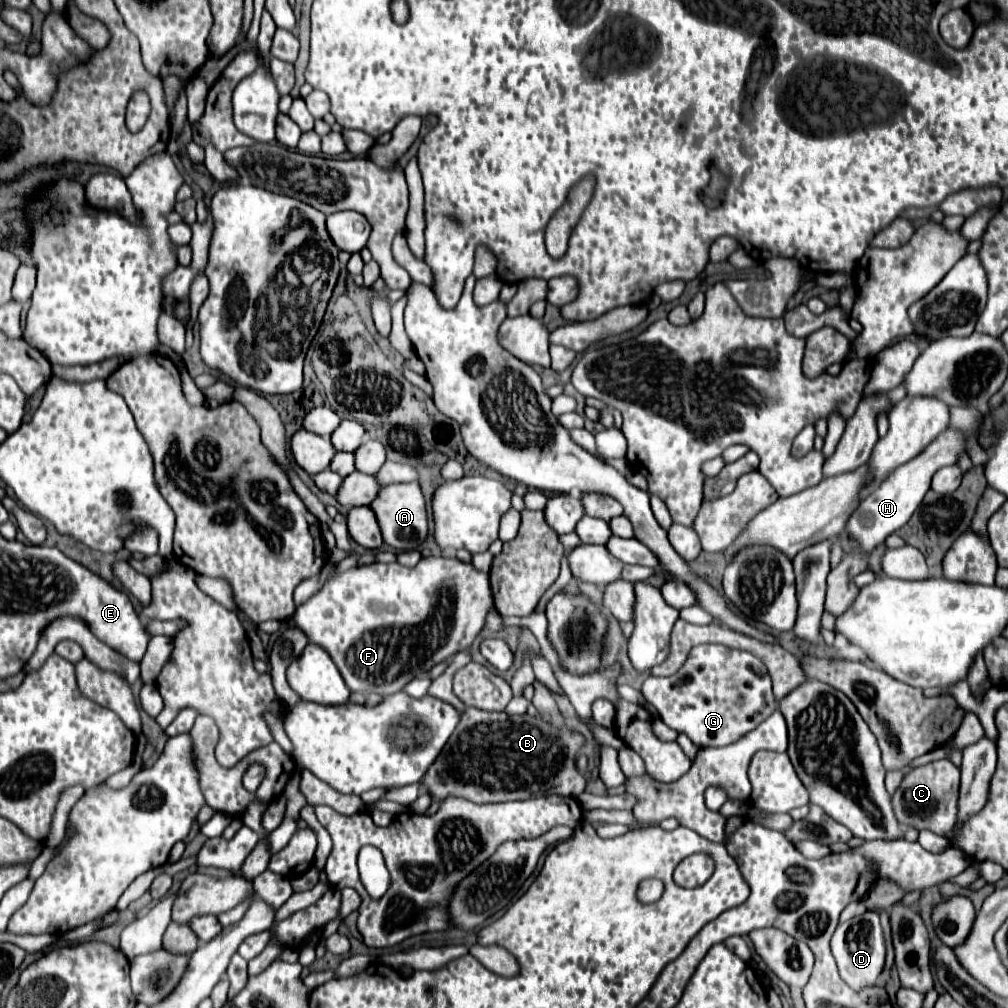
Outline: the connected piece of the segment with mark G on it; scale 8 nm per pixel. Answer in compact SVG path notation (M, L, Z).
M719 644L695 646L687 656L685 664L675 674L661 676L661 678L649 676L643 682L641 692L645 700L657 708L659 718L675 732L689 736L689 740L697 748L711 748L711 746L719 748L719 746L733 744L735 740L739 740L739 736L745 736L747 732L755 730L777 708L777 700L771 692L771 678L767 676L767 670L763 668L761 660L751 656L749 652L731 650Z

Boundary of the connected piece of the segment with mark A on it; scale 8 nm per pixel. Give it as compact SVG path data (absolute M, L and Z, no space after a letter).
M417 482L389 484L379 488L369 508L377 516L377 522L387 546L395 550L419 550L423 546L427 538L427 514L425 514L425 500Z

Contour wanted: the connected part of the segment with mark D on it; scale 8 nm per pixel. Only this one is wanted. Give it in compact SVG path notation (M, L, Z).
M865 912L861 916L855 916L855 918L839 924L831 938L831 952L837 960L839 976L843 978L843 982L849 988L859 992L863 988L875 986L875 982L885 966L885 940L883 940L881 924L879 924L879 914Z

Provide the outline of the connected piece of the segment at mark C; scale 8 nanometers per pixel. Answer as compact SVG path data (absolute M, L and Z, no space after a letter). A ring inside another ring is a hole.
M937 760L925 766L913 768L903 776L899 788L891 796L895 816L901 828L931 830L947 836L957 822L957 798L959 798L959 768L951 760Z

